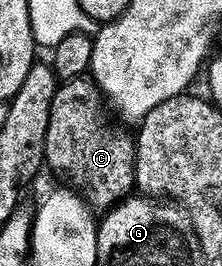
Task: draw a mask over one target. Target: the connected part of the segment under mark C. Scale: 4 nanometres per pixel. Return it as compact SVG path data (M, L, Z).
M74 78L58 83L55 98L51 98L51 122L47 122L45 143L44 163L66 176L68 183L97 210L112 209L135 188L134 137L127 129L113 125L105 106L103 93L92 79Z

